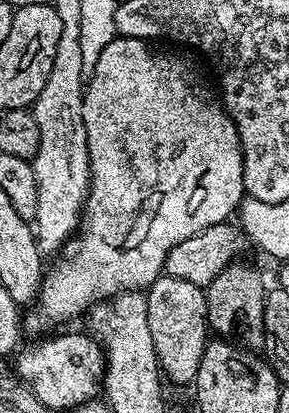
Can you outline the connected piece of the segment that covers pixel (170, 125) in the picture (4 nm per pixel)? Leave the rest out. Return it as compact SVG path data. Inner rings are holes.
M113 38L101 52L97 60L96 71L86 80L83 93L83 111L85 137L88 138L88 157L91 159L91 188L87 190L87 201L83 205L83 213L79 220L77 234L58 252L55 264L46 268L39 293L33 306L26 312L27 331L31 335L38 333L42 327L55 327L58 323L67 323L79 314L90 312L97 303L110 301L122 291L143 291L150 287L156 278L164 274L169 249L173 245L181 245L181 241L201 233L218 223L226 223L238 212L245 198L243 190L243 150L235 122L223 108L218 98L211 96L203 75L187 59L179 55L170 55L167 51L154 51L152 44L146 39Z

